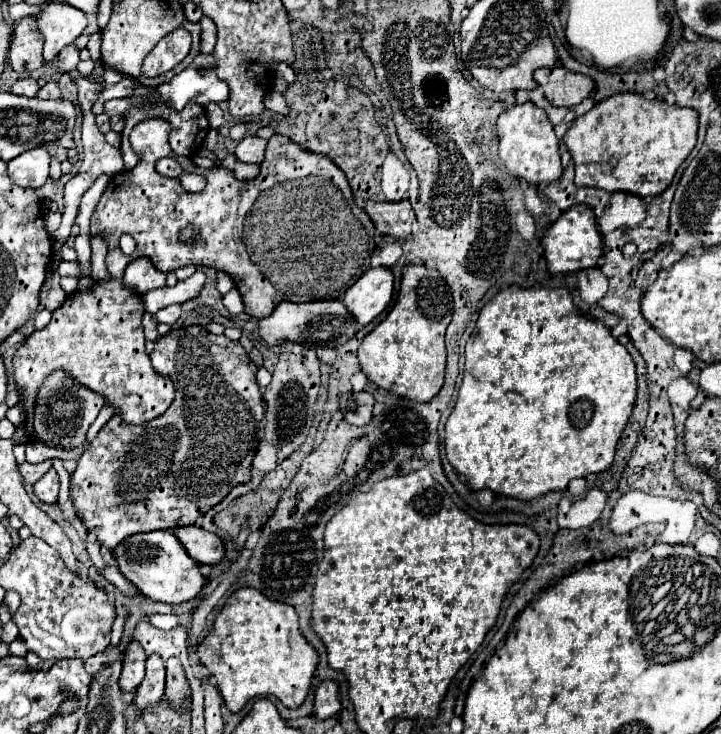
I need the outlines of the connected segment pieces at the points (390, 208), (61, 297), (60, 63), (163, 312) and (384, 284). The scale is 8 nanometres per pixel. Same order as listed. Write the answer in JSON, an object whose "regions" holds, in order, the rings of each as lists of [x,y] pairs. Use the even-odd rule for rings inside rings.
{"regions":[[[[409,199],[395,203],[365,201],[365,211],[371,217],[377,233],[395,237],[399,241],[405,241],[413,233],[413,223],[417,221]]],[[[53,269],[53,271],[49,271],[49,279],[45,281],[45,287],[41,289],[41,307],[55,311],[65,299],[67,299],[67,295],[59,285],[59,275]]],[[[73,43],[57,55],[57,69],[61,73],[71,73],[77,67],[77,63],[79,63],[79,49]]],[[[167,305],[167,307],[163,307],[163,309],[159,309],[159,311],[155,313],[155,319],[157,319],[159,323],[173,325],[173,323],[179,319],[179,315],[181,315],[181,307],[179,307],[179,305]]],[[[389,267],[367,269],[347,291],[345,307],[353,313],[357,323],[363,327],[371,323],[393,297],[393,273]]]]}

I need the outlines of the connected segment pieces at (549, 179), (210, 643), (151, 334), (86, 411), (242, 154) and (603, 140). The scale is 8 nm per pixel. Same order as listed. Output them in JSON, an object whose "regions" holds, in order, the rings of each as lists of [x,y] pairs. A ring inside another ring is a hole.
{"regions":[[[[523,103],[503,111],[497,119],[497,133],[499,133],[499,159],[513,177],[527,181],[529,185],[549,185],[561,177],[563,167],[559,157],[559,141],[543,109],[539,109],[533,103]]],[[[251,587],[237,589],[235,593],[231,593],[223,611],[215,619],[213,631],[199,645],[197,653],[201,663],[209,669],[209,673],[217,677],[217,685],[225,699],[225,705],[233,713],[241,711],[249,699],[267,697],[267,695],[277,697],[289,709],[297,709],[309,693],[311,681],[315,677],[317,661],[319,661],[319,653],[315,651],[315,647],[311,647],[311,643],[307,643],[307,639],[299,629],[297,611],[291,605],[283,605],[279,601],[267,599],[257,589]]],[[[143,313],[143,329],[145,329],[145,337],[155,341],[157,339],[157,321],[153,319],[151,313]]],[[[55,371],[45,379],[41,391],[37,393],[37,407],[35,407],[35,419],[33,419],[35,433],[45,443],[57,443],[73,449],[85,441],[87,429],[95,421],[103,405],[105,403],[101,395],[85,387],[77,387],[77,383],[69,379],[69,375],[65,375],[63,371]]],[[[255,135],[251,137],[245,137],[237,143],[235,147],[235,157],[237,161],[241,163],[261,163],[263,155],[265,155],[265,145],[267,141],[265,139],[259,139]]],[[[615,93],[591,111],[577,117],[563,137],[575,163],[575,183],[609,193],[629,191],[639,197],[663,193],[679,165],[697,141],[697,111],[667,105],[661,99],[645,99],[639,93]]]]}

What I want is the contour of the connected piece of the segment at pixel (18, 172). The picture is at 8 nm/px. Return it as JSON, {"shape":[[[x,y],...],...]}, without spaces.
{"shape":[[[35,147],[7,163],[9,177],[19,187],[37,189],[49,179],[49,151],[45,147]]]}

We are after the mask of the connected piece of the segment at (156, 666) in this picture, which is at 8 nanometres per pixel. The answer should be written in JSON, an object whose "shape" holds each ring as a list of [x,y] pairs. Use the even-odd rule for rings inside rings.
{"shape":[[[153,653],[147,657],[147,675],[135,689],[135,705],[137,709],[145,711],[147,707],[153,707],[161,701],[165,691],[165,665],[163,659]]]}

